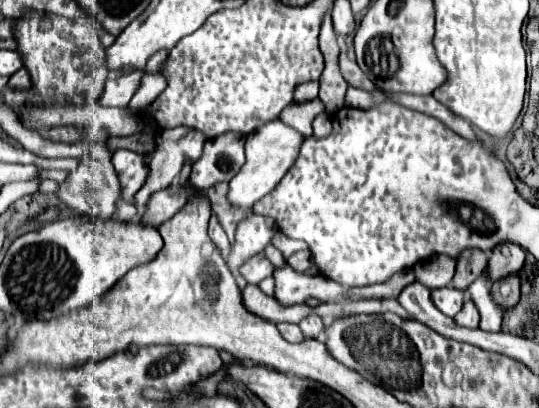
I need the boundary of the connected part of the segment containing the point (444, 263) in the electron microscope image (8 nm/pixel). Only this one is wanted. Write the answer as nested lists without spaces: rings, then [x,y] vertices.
[[[444,254],[432,258],[428,266],[422,266],[422,262],[418,262],[414,266],[416,280],[420,280],[422,284],[426,284],[432,290],[434,288],[444,288],[444,286],[450,284],[450,280],[454,276],[454,266],[456,266],[456,260],[448,258]]]

